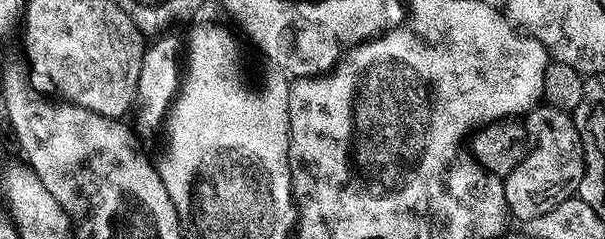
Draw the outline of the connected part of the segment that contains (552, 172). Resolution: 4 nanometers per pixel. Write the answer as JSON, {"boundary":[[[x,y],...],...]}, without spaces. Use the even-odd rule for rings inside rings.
{"boundary":[[[539,104],[525,115],[524,125],[529,142],[525,156],[511,174],[505,175],[502,187],[506,208],[523,223],[544,216],[556,204],[575,197],[582,174],[586,170],[582,141],[573,117],[565,110]]]}

